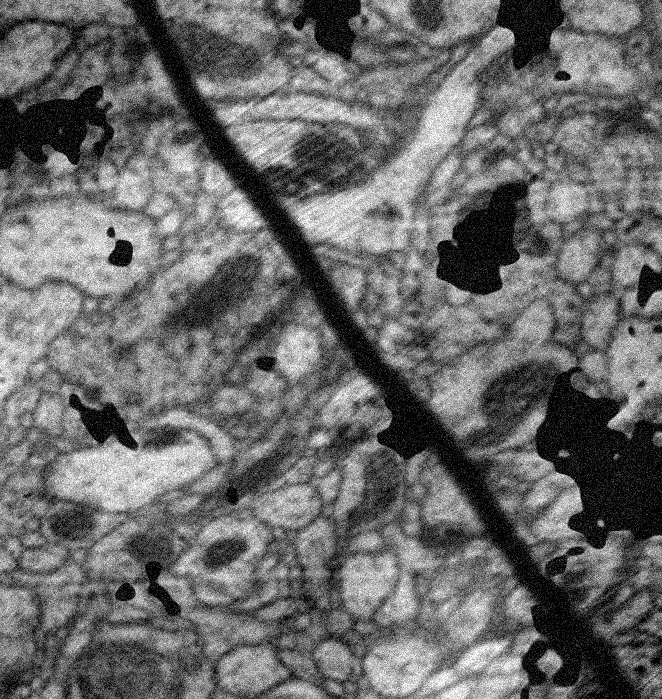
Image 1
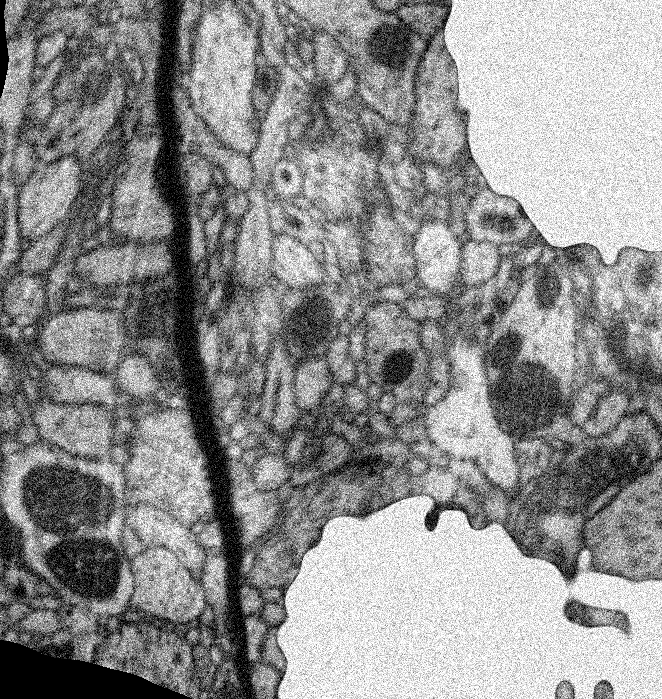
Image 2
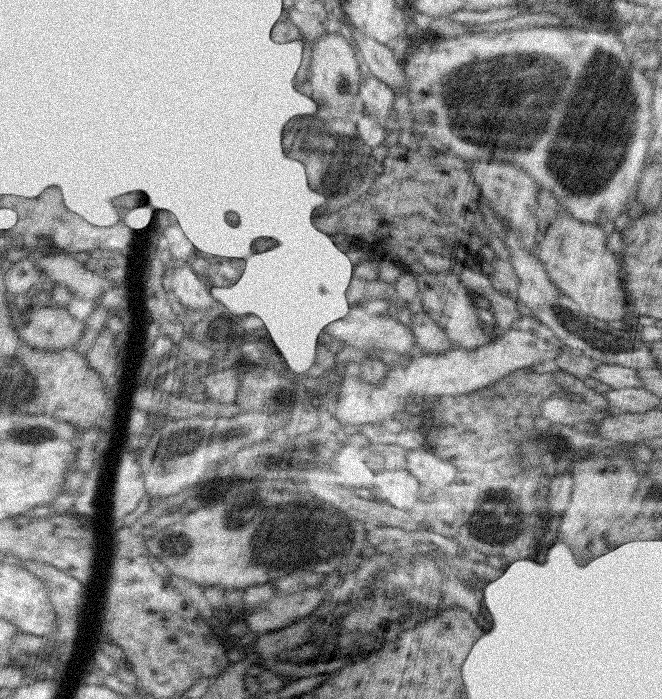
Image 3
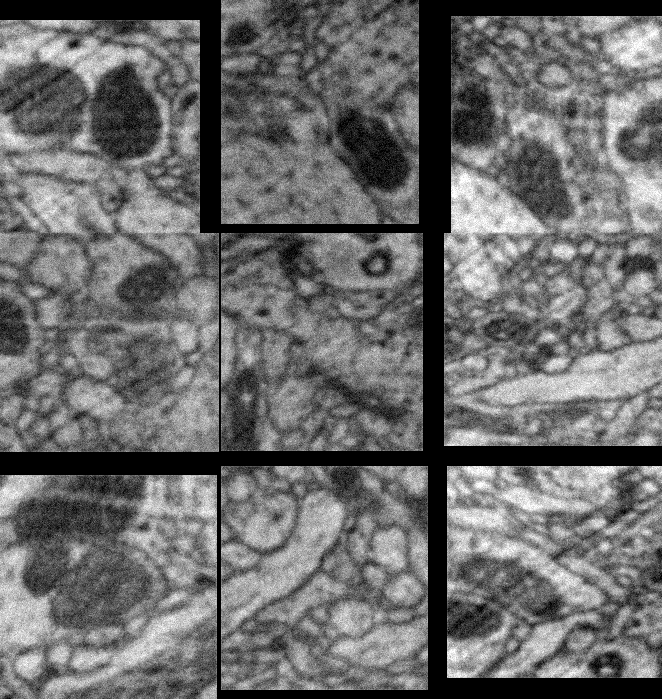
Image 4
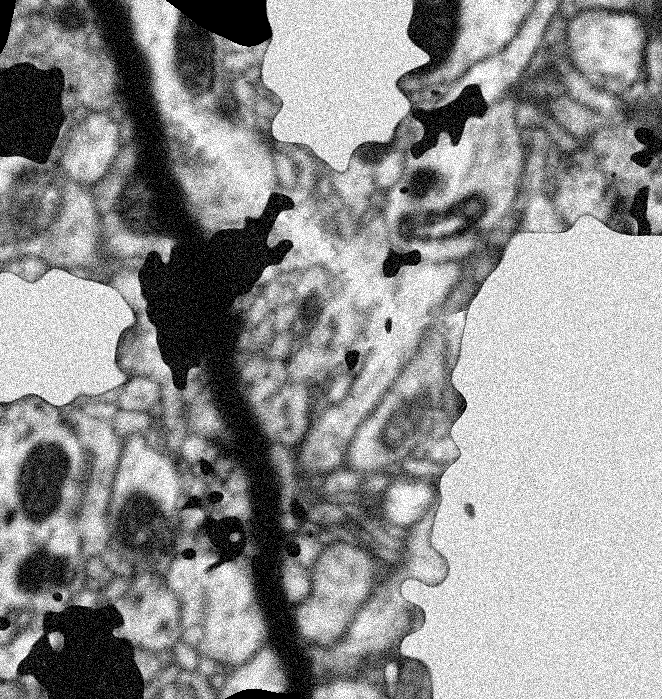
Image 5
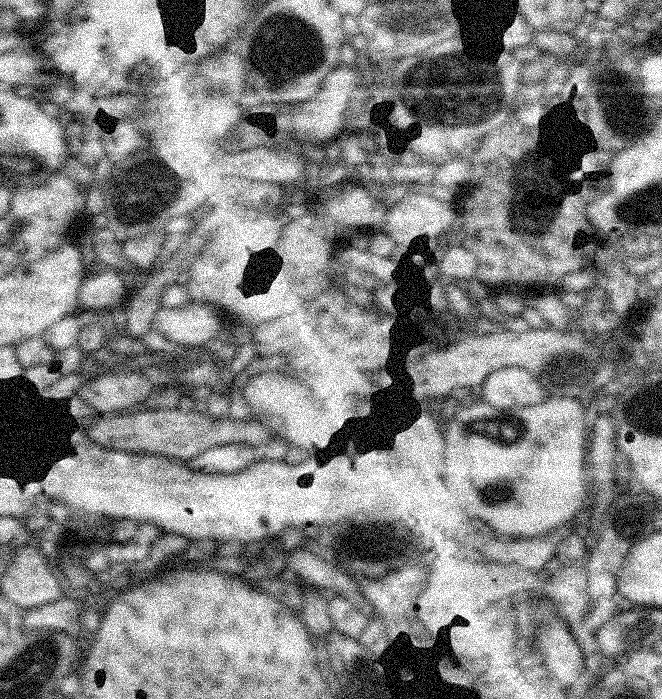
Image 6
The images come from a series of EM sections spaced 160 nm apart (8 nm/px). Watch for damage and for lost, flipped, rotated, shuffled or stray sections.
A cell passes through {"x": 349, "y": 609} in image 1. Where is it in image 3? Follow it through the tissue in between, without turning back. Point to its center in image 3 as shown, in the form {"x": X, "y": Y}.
{"x": 334, "y": 71}

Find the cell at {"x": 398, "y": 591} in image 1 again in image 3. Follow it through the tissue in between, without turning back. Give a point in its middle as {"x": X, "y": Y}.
{"x": 375, "y": 97}

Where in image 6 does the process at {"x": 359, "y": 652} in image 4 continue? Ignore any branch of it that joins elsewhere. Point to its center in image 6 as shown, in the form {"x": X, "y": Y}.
{"x": 177, "y": 435}

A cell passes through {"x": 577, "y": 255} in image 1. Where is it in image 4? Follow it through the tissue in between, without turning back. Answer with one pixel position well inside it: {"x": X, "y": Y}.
{"x": 351, "y": 618}

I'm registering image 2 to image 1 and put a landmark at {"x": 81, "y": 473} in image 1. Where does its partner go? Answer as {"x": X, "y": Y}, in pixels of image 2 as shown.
{"x": 234, "y": 65}

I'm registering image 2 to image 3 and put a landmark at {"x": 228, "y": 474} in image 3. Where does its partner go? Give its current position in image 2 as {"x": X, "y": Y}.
{"x": 481, "y": 324}

